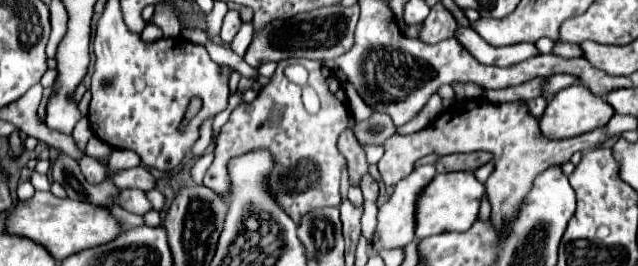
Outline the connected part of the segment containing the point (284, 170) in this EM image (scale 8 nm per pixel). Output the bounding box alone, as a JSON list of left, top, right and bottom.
[203,60,349,222]

